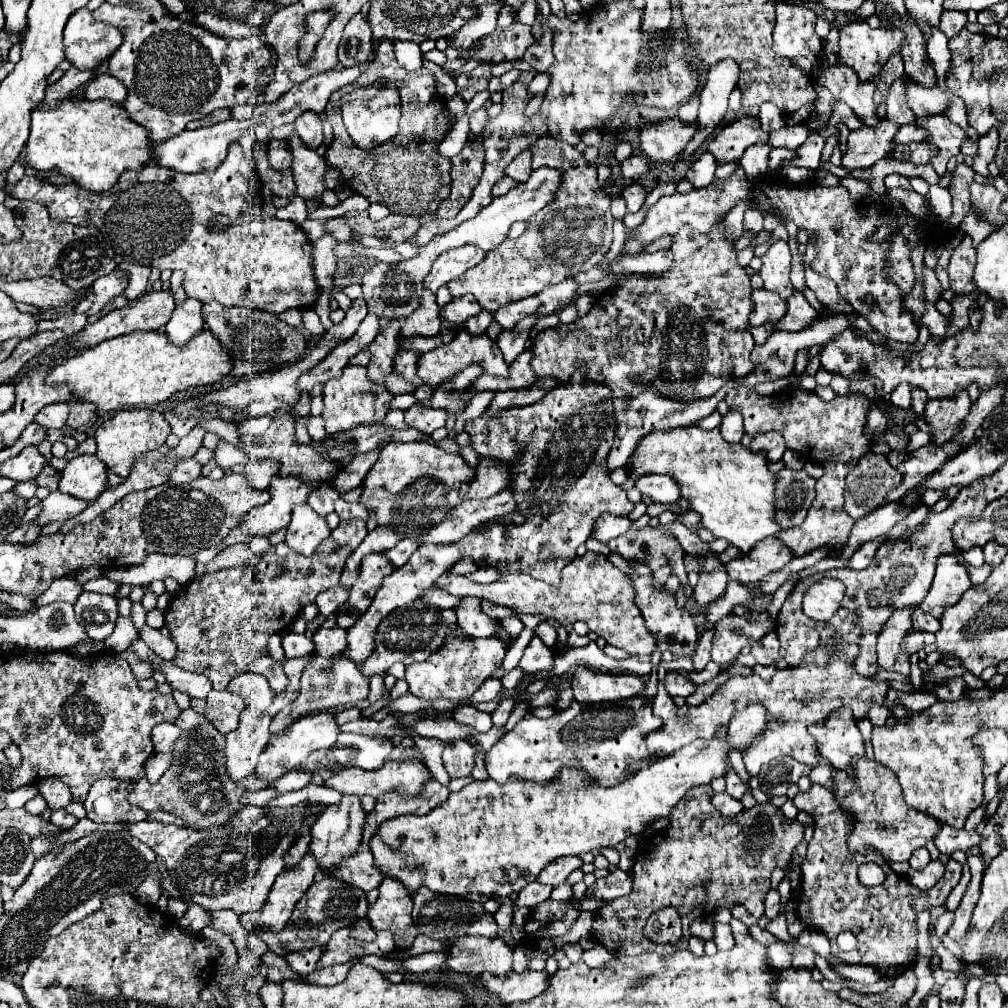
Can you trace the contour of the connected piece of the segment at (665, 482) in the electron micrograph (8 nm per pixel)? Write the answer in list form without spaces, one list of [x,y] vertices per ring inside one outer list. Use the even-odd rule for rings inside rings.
[[[648,474],[648,478],[640,478],[636,482],[636,488],[642,494],[652,496],[654,502],[658,502],[656,498],[670,498],[670,502],[680,498],[680,486],[676,486],[676,482],[672,482],[672,478],[660,476],[660,474]]]

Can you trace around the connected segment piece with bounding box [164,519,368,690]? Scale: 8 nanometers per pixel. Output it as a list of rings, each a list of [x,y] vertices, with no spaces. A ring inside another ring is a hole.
[[[361,519],[341,522],[336,530],[340,534],[334,531],[335,541],[328,540],[318,546],[310,558],[280,544],[272,546],[258,566],[220,570],[216,574],[200,576],[184,586],[182,592],[172,598],[170,608],[164,614],[170,638],[178,648],[172,662],[182,670],[204,674],[210,678],[214,690],[224,690],[228,682],[242,672],[260,672],[274,684],[274,688],[284,690],[286,676],[282,664],[266,654],[268,636],[290,626],[298,610],[306,604],[314,604],[318,594],[338,584],[346,558],[368,534],[366,523]]]

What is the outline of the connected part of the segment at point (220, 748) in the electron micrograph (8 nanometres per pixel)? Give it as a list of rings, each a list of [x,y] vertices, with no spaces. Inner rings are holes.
[[[204,722],[202,726],[184,732],[174,744],[172,754],[172,768],[166,770],[172,772],[172,776],[162,776],[156,784],[140,778],[128,792],[128,802],[148,812],[172,810],[172,814],[184,818],[188,826],[198,830],[226,824],[230,816],[242,808],[240,798],[244,796],[244,790],[238,788],[224,770],[224,736],[210,722]]]

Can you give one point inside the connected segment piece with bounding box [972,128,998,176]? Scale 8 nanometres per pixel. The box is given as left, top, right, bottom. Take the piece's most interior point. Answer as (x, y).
(988, 143)

